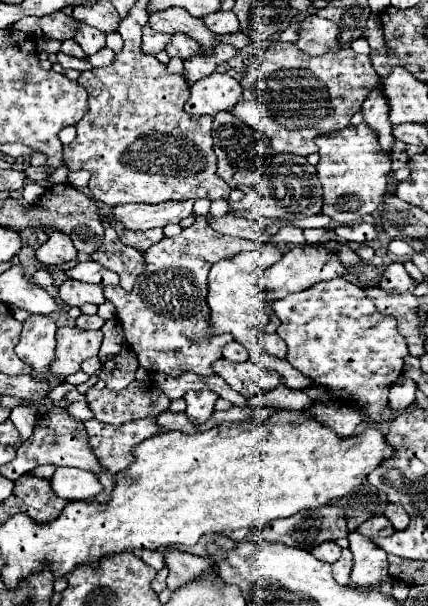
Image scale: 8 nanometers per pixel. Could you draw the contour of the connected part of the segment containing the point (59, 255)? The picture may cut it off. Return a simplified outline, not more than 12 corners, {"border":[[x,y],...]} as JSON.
{"border":[[48,232],[36,260],[60,266],[76,260],[78,250],[62,232]]}

